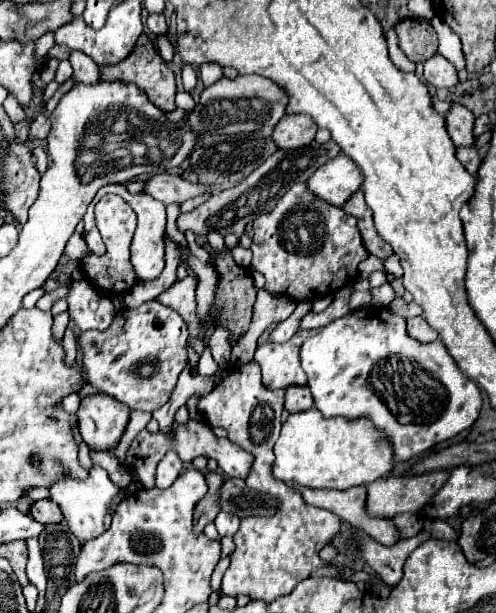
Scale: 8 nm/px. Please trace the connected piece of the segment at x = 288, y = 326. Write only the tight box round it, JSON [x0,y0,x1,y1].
[271,301,311,343]

